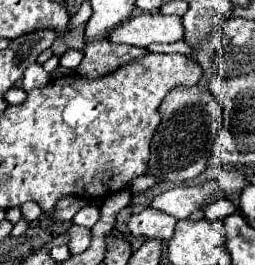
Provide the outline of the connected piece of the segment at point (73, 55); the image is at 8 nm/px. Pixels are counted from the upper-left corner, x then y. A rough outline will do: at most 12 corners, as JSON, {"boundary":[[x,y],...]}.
{"boundary":[[67,50],[59,58],[65,68],[77,68],[83,52]]}

